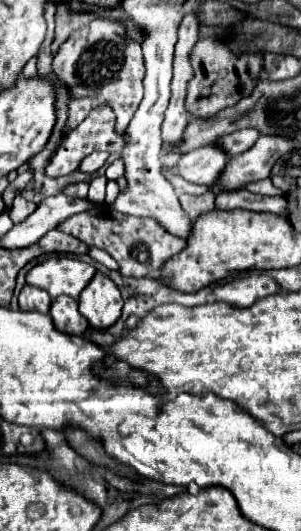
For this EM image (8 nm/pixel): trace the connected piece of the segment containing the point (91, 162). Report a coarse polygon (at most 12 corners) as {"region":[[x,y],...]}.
{"region":[[92,152],[84,160],[88,172],[104,166],[108,152]]}

